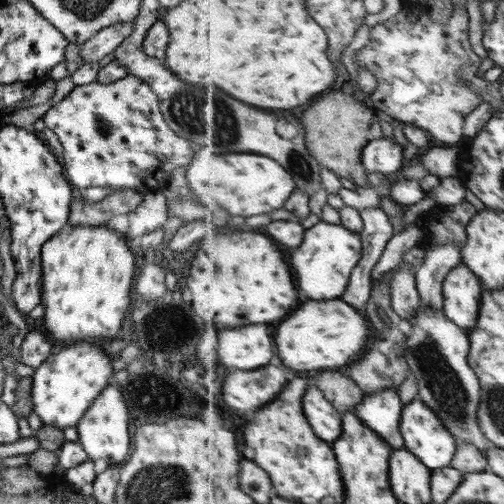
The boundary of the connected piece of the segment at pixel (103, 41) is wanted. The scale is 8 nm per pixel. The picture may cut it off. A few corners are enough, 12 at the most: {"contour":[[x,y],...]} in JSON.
{"contour":[[135,19],[116,23],[80,45],[84,63],[114,52],[134,30]]}

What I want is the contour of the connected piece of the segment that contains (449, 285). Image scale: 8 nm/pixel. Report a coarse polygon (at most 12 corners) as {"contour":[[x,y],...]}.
{"contour":[[464,261],[445,282],[446,316],[471,332],[484,288]]}

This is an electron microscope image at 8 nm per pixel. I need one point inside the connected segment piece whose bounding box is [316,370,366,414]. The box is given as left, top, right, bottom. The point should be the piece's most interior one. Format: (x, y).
(345, 392)

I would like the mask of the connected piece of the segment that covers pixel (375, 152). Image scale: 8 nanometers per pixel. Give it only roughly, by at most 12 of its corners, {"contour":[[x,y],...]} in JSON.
{"contour":[[395,137],[373,139],[363,161],[369,173],[401,171],[404,147]]}

